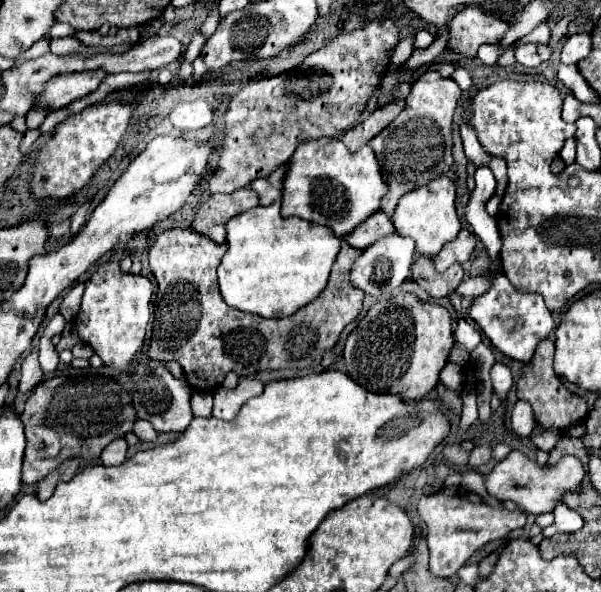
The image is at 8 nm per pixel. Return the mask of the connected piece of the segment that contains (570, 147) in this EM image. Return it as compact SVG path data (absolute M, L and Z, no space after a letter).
M574 138L566 140L564 148L560 150L560 158L564 160L564 164L572 164L574 162L574 158L576 158L576 140Z

